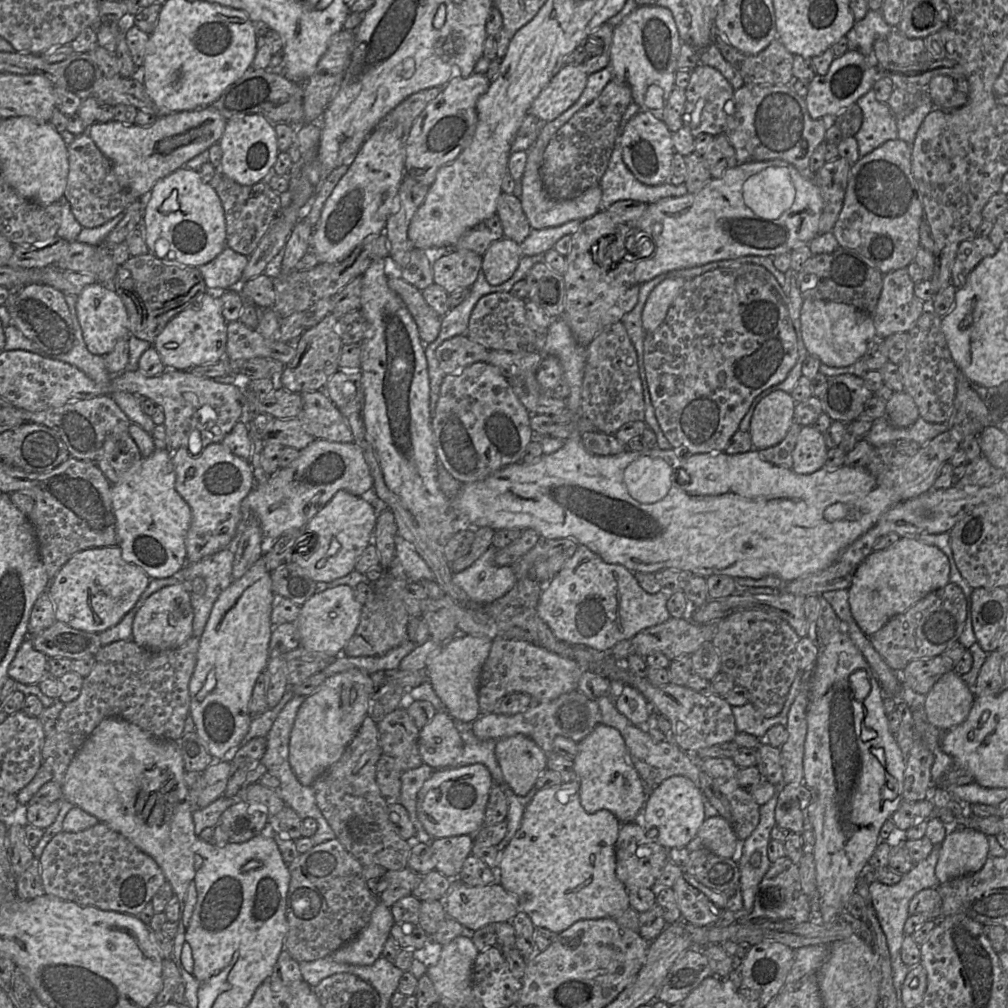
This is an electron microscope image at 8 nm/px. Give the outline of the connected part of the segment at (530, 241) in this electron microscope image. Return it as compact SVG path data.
M572 220L560 226L531 229L526 239L519 245L522 256L544 255L554 248L555 243L560 238L575 233L580 222L579 220Z

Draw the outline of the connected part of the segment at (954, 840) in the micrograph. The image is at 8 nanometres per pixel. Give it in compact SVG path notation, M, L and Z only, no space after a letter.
M975 829L952 831L939 845L935 875L940 884L979 871L989 857L988 837Z

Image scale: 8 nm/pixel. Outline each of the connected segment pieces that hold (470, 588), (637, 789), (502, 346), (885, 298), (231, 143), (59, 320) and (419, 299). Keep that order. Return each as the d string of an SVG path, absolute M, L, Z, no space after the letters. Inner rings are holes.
M491 545L470 567L452 576L453 584L462 589L473 602L491 603L509 592L517 582L511 566L497 566L495 564L497 550Z
M598 724L578 743L573 763L580 784L580 802L587 813L606 809L621 823L640 821L647 788L631 762L624 738L616 728Z
M509 292L491 293L480 298L470 315L467 337L488 350L536 352L537 333L527 320L525 301Z
M907 267L883 276L883 287L872 314L876 335L887 338L894 333L908 332L927 305L914 293L915 283Z
M261 114L234 116L227 120L219 140L223 173L240 185L251 186L267 178L279 155L275 124Z
M28 284L22 288L8 290L12 292L9 292L4 305L11 317L11 325L33 341L43 356L56 356L70 351L74 343L73 324L61 291L45 284Z
M398 269L397 273L387 276L388 286L405 303L417 324L423 343L429 344L439 335L442 317L427 304L420 290L401 278L401 271L402 269Z

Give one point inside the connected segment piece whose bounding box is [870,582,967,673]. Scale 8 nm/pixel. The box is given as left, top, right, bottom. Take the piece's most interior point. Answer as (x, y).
(936, 622)

